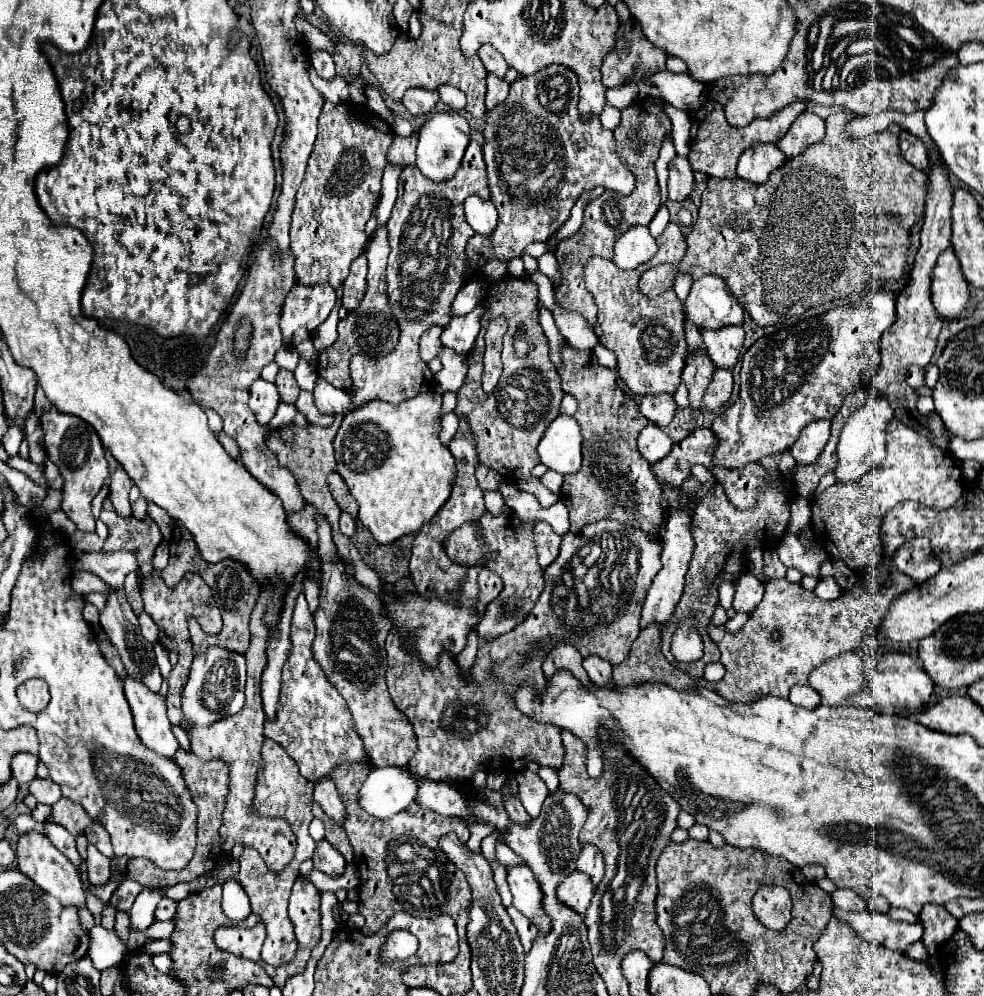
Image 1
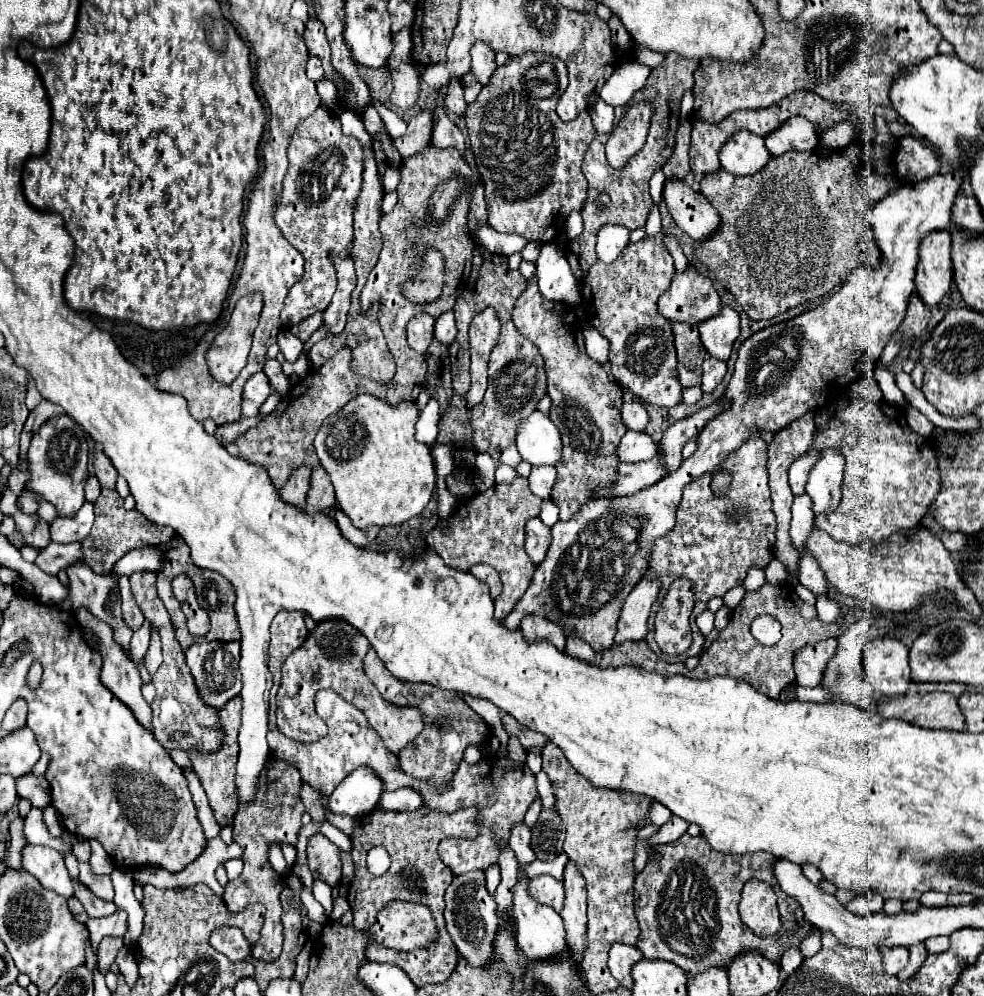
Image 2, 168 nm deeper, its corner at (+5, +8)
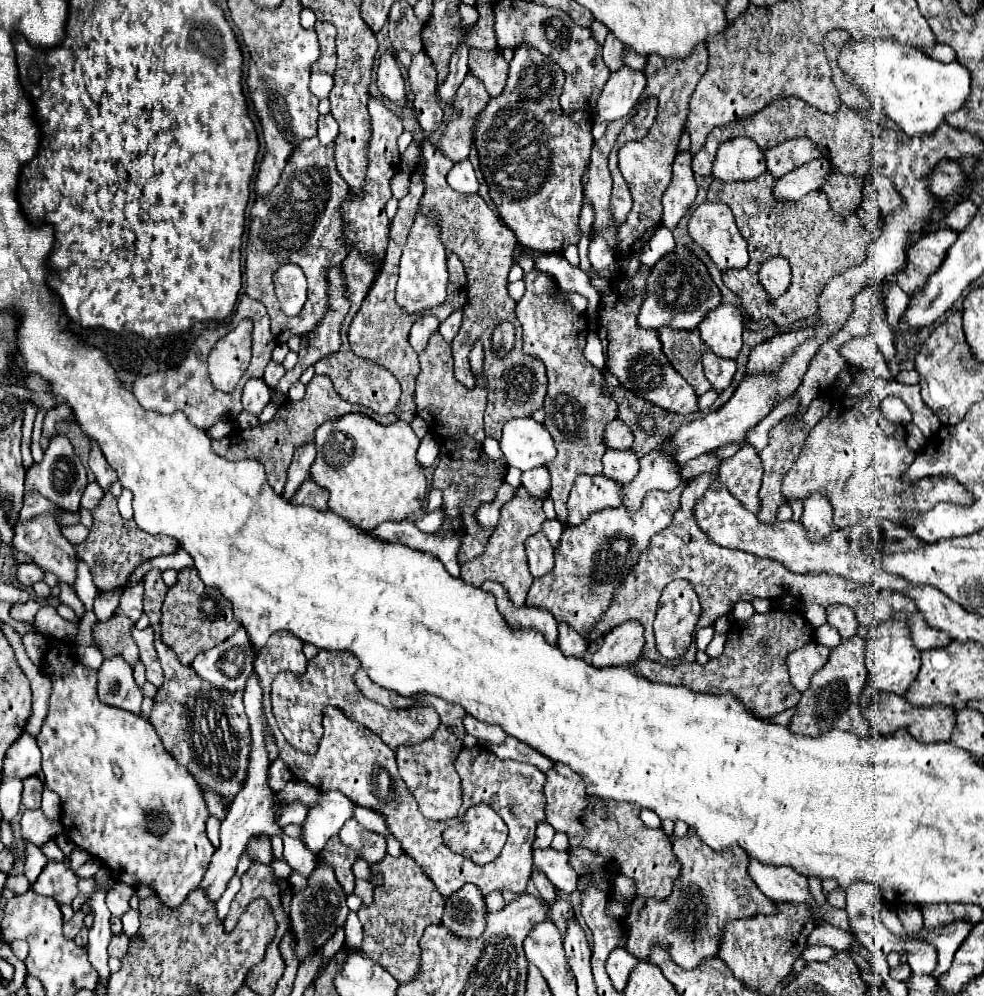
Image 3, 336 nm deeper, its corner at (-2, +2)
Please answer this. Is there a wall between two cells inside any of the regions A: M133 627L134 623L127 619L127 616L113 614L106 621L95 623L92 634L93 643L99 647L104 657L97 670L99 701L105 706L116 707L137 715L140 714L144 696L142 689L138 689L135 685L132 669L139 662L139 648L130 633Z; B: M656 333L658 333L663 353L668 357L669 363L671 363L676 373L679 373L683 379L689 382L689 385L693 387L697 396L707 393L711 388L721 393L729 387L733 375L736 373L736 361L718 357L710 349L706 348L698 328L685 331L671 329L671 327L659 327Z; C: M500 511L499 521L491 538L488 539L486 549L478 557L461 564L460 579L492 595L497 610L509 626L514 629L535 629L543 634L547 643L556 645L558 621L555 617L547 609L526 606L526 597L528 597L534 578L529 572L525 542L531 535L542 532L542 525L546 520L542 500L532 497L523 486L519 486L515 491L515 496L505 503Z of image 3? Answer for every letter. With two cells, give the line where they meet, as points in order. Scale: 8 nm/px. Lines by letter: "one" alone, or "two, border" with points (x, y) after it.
A: two, border (104, 658), (117, 655), (132, 667)
B: two, border (704, 346), (701, 350), (700, 362), (703, 374), (712, 387)
C: two, border (480, 587), (486, 580), (495, 580), (505, 589), (510, 601), (515, 606), (525, 606)

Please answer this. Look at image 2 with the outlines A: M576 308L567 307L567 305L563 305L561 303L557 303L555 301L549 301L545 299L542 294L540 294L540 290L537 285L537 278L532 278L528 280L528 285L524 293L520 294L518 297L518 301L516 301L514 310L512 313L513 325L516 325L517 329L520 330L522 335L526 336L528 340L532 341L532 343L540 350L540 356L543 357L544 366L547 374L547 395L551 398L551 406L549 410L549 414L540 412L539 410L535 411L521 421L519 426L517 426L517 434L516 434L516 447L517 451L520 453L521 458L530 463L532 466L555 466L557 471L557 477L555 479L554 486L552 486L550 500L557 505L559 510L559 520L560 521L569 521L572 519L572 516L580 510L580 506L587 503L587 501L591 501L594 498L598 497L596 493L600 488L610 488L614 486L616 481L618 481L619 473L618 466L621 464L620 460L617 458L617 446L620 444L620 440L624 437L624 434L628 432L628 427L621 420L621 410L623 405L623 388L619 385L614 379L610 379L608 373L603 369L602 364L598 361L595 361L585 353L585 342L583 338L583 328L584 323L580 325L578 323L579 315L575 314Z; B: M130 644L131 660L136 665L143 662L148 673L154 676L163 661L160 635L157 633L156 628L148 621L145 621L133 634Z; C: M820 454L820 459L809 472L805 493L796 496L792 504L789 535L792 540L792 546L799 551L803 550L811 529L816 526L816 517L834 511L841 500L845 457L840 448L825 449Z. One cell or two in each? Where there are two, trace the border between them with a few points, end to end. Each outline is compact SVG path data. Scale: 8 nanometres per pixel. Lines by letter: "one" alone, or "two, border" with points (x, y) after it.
A: two, border (549, 414), (549, 418), (559, 431), (562, 444), (561, 456), (555, 465)
B: two, border (153, 626), (146, 653), (142, 657), (143, 661)
C: two, border (805, 491), (812, 501), (812, 511), (816, 516)

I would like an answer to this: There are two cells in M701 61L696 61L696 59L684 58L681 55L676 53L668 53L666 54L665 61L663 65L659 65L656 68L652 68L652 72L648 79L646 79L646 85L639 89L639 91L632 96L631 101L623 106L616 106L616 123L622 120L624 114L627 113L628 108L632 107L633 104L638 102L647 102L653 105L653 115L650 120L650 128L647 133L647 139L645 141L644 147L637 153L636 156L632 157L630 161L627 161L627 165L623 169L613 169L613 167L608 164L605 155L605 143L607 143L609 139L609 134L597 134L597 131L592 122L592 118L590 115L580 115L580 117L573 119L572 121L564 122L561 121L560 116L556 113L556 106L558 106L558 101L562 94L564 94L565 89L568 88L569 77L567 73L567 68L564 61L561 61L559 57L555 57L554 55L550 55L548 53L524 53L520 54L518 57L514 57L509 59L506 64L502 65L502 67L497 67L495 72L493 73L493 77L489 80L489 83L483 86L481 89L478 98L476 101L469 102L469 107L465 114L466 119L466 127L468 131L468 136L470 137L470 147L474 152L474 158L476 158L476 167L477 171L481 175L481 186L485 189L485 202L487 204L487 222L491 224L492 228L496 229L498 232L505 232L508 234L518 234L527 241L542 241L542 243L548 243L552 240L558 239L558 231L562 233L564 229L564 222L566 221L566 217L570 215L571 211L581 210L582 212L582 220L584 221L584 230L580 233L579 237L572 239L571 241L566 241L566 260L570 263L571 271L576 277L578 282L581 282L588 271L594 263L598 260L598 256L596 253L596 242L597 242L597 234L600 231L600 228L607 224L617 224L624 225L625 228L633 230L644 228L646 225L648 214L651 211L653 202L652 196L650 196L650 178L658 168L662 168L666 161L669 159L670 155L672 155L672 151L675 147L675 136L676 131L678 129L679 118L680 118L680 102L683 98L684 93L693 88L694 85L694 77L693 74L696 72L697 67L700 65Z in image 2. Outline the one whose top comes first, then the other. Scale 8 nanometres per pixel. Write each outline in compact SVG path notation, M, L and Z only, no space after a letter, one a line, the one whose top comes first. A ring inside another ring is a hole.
M524 53L518 57L509 59L502 67L497 67L489 83L481 89L476 101L469 102L469 107L465 114L466 127L468 129L468 136L470 137L469 143L474 152L474 158L476 158L477 171L481 175L481 186L485 189L487 222L498 232L518 234L524 237L524 239L527 239L527 241L542 241L542 243L548 243L558 239L559 236L556 235L556 233L558 233L558 231L562 233L564 222L567 219L566 217L570 215L571 211L583 209L588 194L588 181L582 171L582 165L586 152L592 144L592 140L595 140L597 136L597 131L590 115L580 115L580 117L572 121L564 122L561 121L560 116L556 113L558 101L560 97L562 97L562 94L564 94L565 89L568 88L568 84L569 77L567 68L564 61L561 61L559 57L548 53Z
M673 52L666 54L664 64L652 68L650 76L646 79L646 85L632 96L631 101L623 106L616 106L616 123L618 123L633 104L647 102L653 105L653 115L644 147L630 161L627 161L623 169L613 169L606 160L605 143L609 139L609 134L597 134L595 140L592 140L582 165L582 171L588 181L588 194L581 209L584 230L579 237L565 243L566 260L570 263L571 271L578 282L581 282L588 274L590 267L599 261L596 242L597 234L602 226L617 224L633 230L644 228L646 225L653 205L652 196L650 196L650 178L658 168L666 164L672 155L679 126L680 102L684 93L693 88L693 74L700 62Z

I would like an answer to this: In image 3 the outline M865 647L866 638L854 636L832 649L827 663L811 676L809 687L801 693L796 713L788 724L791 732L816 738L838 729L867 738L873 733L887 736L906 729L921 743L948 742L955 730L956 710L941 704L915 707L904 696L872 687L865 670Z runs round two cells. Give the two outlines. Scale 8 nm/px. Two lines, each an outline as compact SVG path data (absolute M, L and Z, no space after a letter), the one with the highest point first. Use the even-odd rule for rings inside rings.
M854 636L832 649L827 663L811 676L809 687L801 693L796 713L791 716L788 724L791 732L816 738L838 729L854 733L860 738L872 736L867 718L863 716L858 705L867 682L865 647L866 638Z
M868 681L859 697L858 705L863 716L867 718L870 730L879 736L891 735L895 730L906 729L921 743L940 743L948 742L955 730L955 709L941 704L915 707L909 704L904 696L890 694L886 691L880 692L880 689L872 687Z

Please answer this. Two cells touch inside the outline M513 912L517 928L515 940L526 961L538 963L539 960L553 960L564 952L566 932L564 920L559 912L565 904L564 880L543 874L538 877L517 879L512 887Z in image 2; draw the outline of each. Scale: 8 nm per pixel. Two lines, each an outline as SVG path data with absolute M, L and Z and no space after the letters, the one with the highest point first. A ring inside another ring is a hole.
M548 874L538 875L538 877L531 878L529 893L536 901L547 905L553 911L560 912L564 908L564 880L559 880L559 878Z
M527 876L517 879L512 887L513 912L516 917L517 928L515 940L517 947L526 957L526 961L538 963L539 960L553 960L564 952L566 944L566 932L564 920L559 912L553 911L547 905L540 904L529 893L531 878Z

